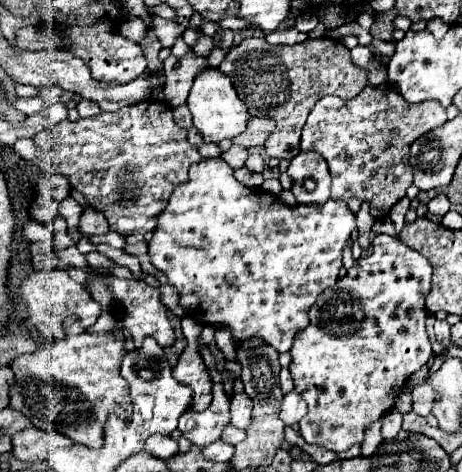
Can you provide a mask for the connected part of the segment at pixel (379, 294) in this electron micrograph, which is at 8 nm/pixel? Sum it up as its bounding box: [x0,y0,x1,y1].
[289,235,433,453]

